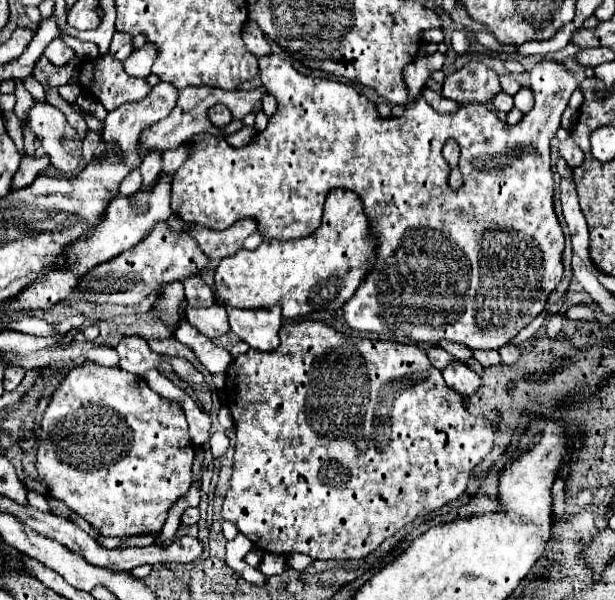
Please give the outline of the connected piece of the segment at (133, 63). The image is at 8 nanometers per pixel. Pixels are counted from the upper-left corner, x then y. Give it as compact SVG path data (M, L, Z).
M145 43L143 48L131 52L131 54L123 60L123 70L125 70L129 76L135 76L135 78L147 78L147 76L151 74L151 68L156 57L156 46Z

